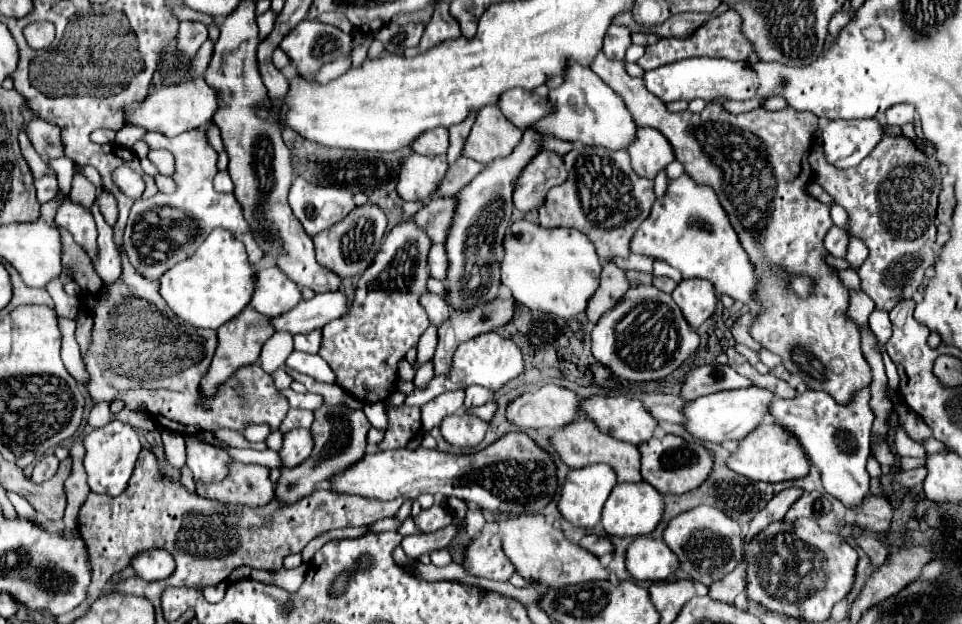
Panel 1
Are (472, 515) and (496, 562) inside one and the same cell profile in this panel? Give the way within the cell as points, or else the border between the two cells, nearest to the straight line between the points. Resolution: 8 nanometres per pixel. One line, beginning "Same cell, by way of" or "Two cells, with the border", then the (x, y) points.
Two cells, with the border (469, 544), (473, 544), (473, 542), (476, 539), (478, 539), (478, 537), (480, 537), (485, 527), (486, 521)

